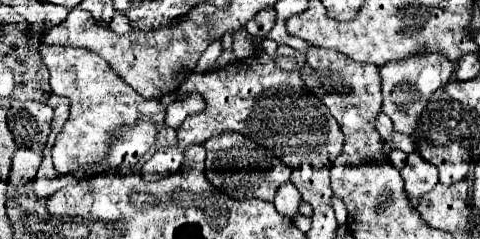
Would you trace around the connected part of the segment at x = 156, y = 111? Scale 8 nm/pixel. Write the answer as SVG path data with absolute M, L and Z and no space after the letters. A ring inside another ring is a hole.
M41 43L39 53L51 73L51 91L57 91L57 95L65 95L71 101L71 117L65 123L63 131L57 135L53 147L53 165L59 173L67 175L101 161L107 153L107 141L111 137L111 131L123 127L123 123L137 121L139 115L153 119L159 127L159 137L153 149L177 143L175 129L165 125L165 107L161 105L161 101L137 95L137 91L125 85L125 81L121 81L121 77L109 67L109 63L91 49Z

